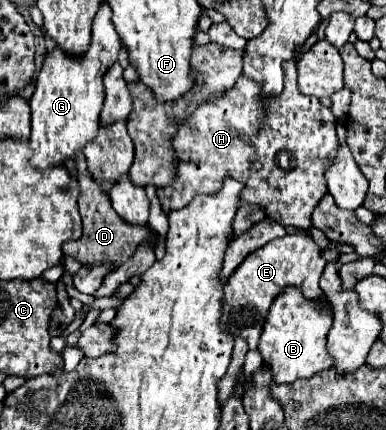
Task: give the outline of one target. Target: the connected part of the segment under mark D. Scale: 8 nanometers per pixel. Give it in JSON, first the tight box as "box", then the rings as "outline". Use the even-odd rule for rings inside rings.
{"box":[63,152,159,264],"outline":[[[79,152],[79,156],[75,156],[75,166],[77,166],[77,180],[79,180],[79,186],[81,186],[79,212],[83,216],[83,236],[79,240],[73,240],[73,242],[63,244],[63,252],[65,254],[73,256],[81,264],[91,264],[91,262],[99,262],[99,260],[111,260],[111,262],[123,264],[123,262],[127,262],[133,256],[133,252],[141,246],[141,242],[147,242],[151,238],[151,244],[157,246],[159,238],[157,238],[155,232],[149,230],[149,226],[139,228],[139,226],[127,224],[111,208],[111,200],[109,200],[107,192],[103,192],[99,188],[99,184],[95,184],[93,176],[89,174],[83,152]],[[125,246],[131,246],[131,248],[125,248]]]}

